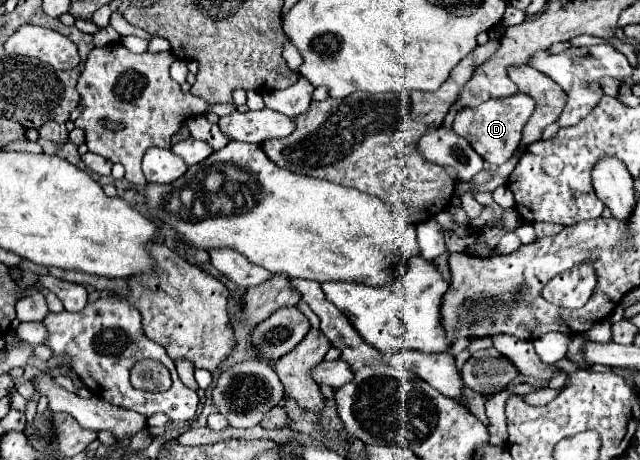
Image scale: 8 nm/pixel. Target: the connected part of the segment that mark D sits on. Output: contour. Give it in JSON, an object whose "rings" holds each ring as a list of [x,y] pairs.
{"rings":[[[518,92],[514,96],[506,96],[506,98],[496,98],[496,100],[488,100],[476,108],[460,108],[456,112],[452,130],[464,138],[468,138],[468,142],[472,144],[472,148],[490,164],[504,164],[512,158],[512,154],[516,152],[516,148],[520,146],[520,138],[522,138],[522,128],[526,126],[526,122],[530,120],[532,112],[534,112],[536,104],[532,102],[532,98],[528,98],[526,94]]]}

